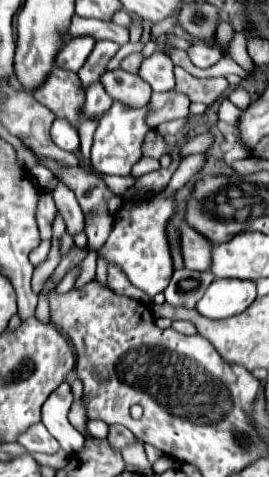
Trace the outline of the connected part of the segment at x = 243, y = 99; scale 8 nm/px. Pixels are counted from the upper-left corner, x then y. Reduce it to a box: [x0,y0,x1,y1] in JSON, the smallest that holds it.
[227,88,251,110]

